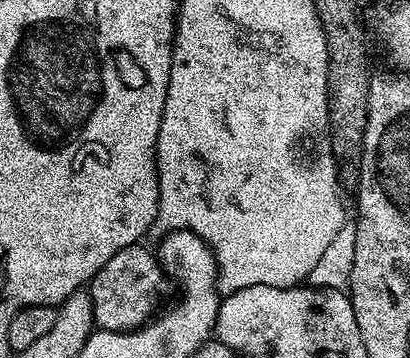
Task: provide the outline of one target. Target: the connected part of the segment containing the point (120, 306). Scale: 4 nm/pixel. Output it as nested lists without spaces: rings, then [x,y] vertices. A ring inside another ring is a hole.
[[[145,244],[128,246],[123,248],[123,252],[115,252],[115,256],[111,256],[111,260],[107,260],[107,264],[103,264],[103,268],[99,268],[97,275],[87,283],[94,327],[103,330],[135,330],[138,326],[144,326],[158,309],[157,301],[161,298],[161,289],[164,288],[165,282],[167,283],[167,275],[161,268],[158,255],[154,251],[152,254]]]

